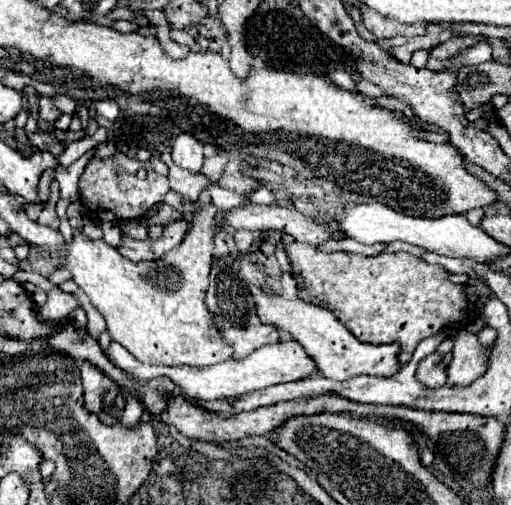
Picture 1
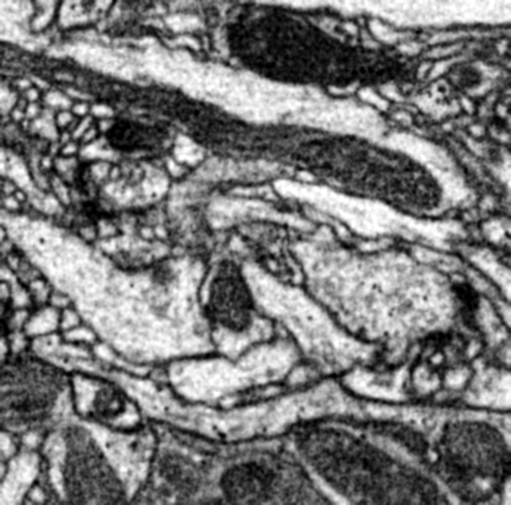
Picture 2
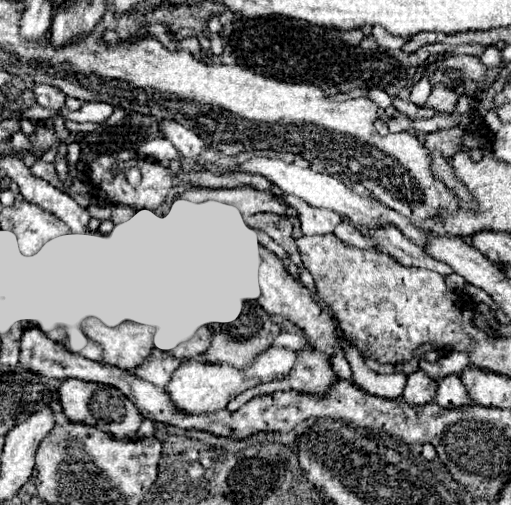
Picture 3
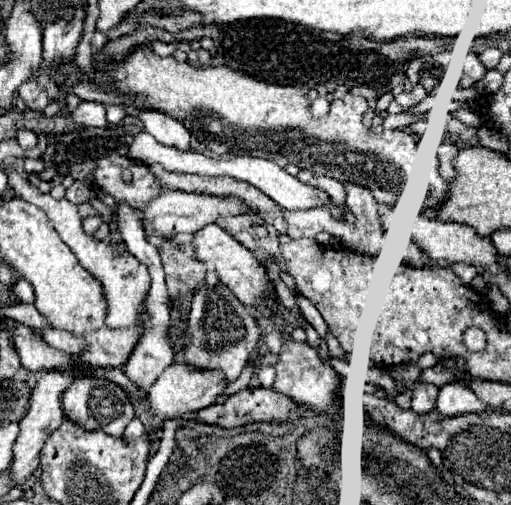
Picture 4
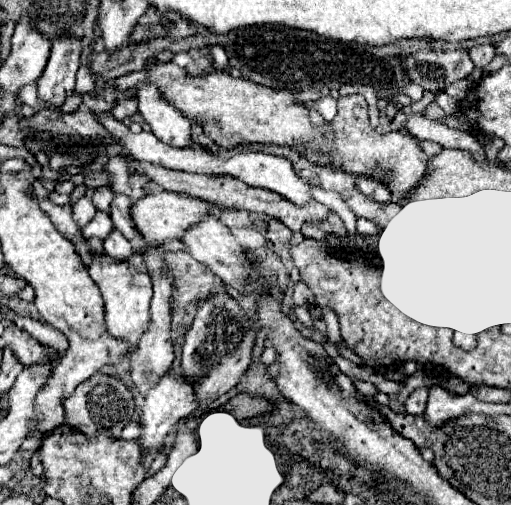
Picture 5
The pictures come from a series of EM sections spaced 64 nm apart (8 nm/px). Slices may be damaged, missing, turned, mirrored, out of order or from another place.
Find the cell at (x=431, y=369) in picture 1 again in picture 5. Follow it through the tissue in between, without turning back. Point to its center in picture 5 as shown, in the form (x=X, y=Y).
(x=416, y=405)

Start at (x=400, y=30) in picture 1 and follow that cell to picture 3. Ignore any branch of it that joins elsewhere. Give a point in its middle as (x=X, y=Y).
(x=387, y=41)

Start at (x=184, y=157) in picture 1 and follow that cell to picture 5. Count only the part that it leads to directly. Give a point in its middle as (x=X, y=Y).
(x=165, y=122)

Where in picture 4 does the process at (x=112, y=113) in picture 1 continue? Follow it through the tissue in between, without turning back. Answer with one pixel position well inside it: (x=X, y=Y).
(x=87, y=114)

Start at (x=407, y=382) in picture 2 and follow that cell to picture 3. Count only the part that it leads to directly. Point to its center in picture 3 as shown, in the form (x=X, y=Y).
(x=391, y=387)

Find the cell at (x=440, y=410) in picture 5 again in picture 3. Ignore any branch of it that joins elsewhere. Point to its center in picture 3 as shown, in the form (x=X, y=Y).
(x=451, y=394)

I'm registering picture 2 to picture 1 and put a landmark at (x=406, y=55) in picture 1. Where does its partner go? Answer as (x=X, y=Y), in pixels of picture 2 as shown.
(x=409, y=57)

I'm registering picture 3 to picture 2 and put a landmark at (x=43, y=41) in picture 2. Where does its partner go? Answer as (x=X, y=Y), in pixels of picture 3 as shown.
(x=41, y=40)

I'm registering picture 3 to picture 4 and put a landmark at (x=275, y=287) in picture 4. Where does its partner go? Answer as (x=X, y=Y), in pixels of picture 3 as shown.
(x=291, y=285)

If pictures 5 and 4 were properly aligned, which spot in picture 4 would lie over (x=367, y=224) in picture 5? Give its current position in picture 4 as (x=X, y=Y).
(x=354, y=221)

